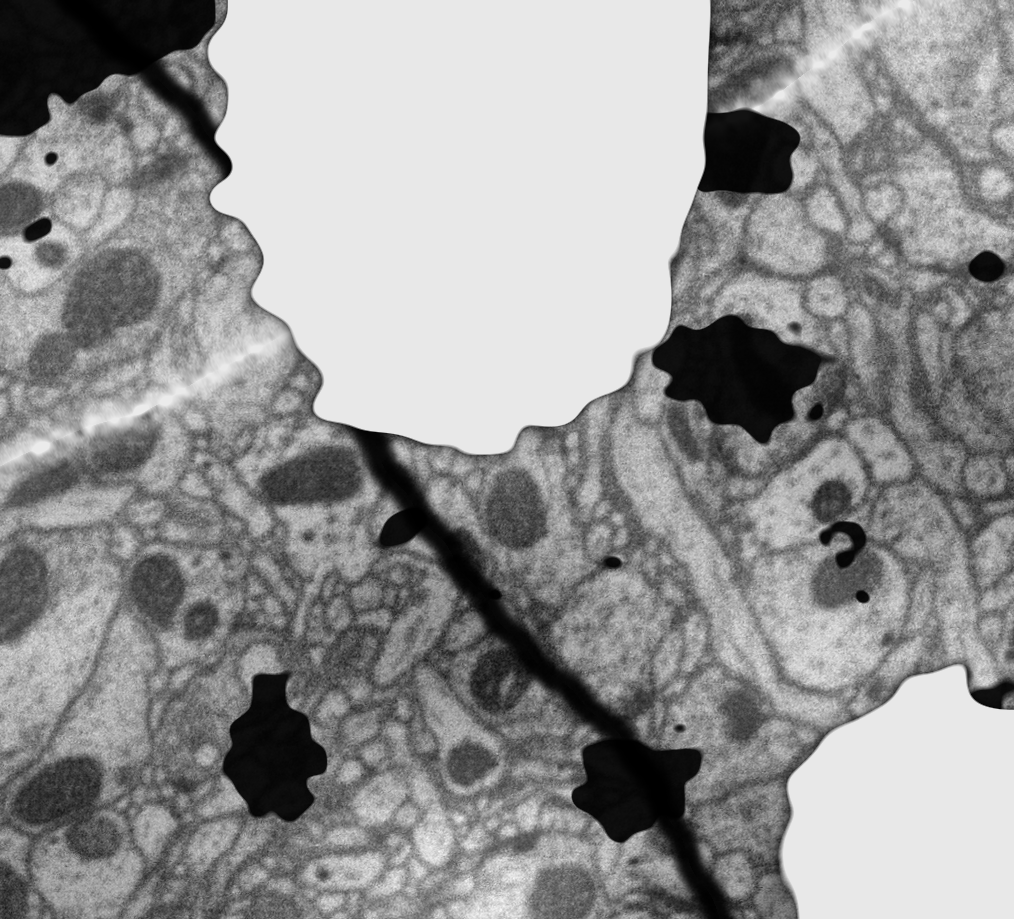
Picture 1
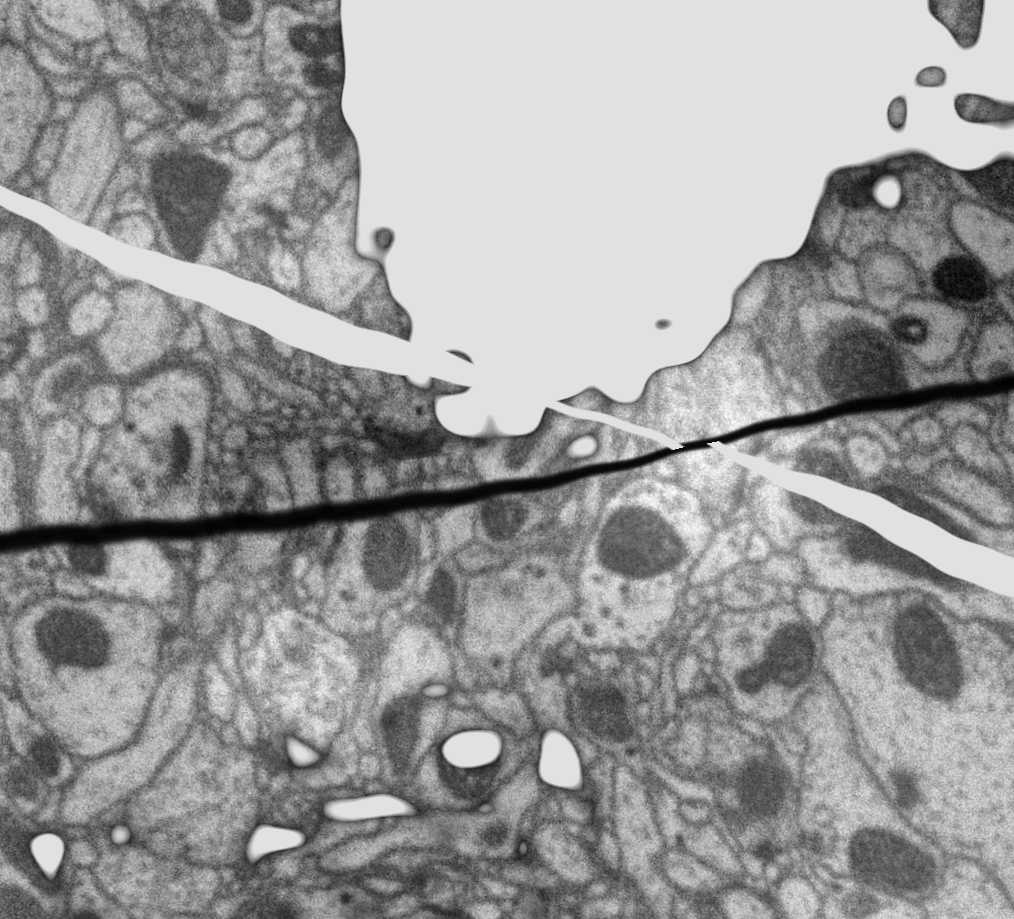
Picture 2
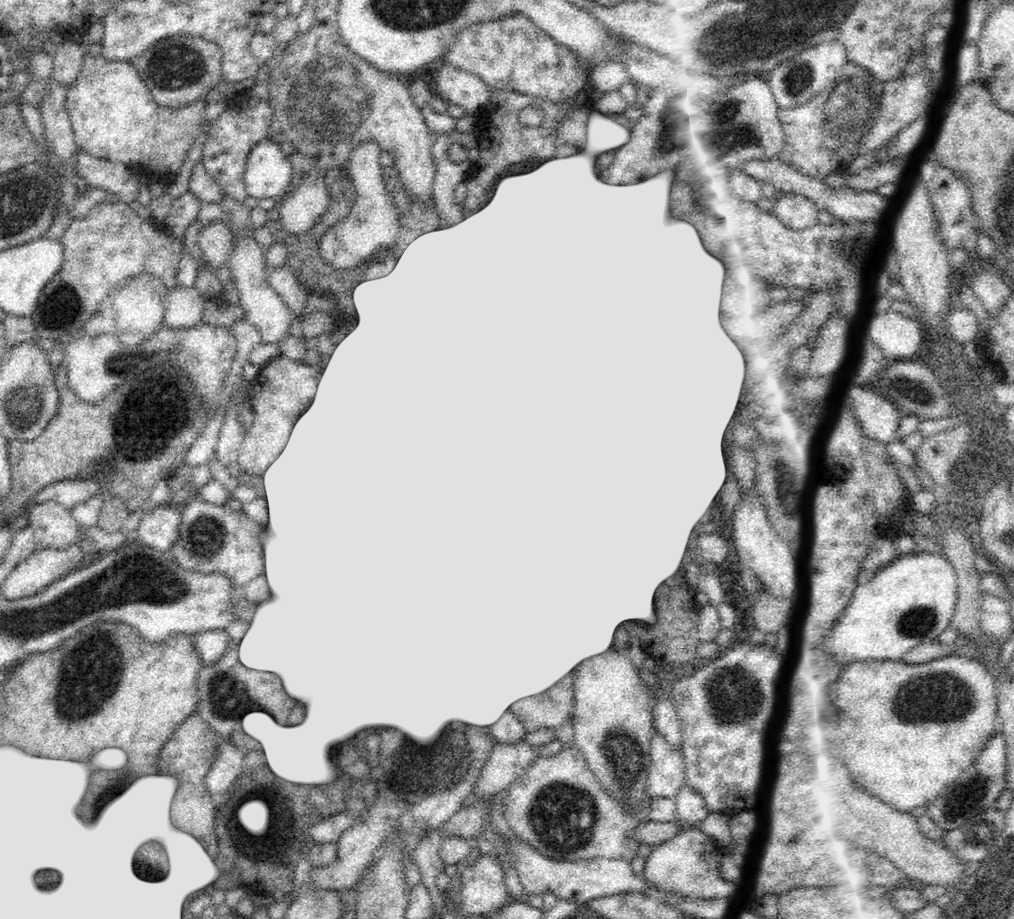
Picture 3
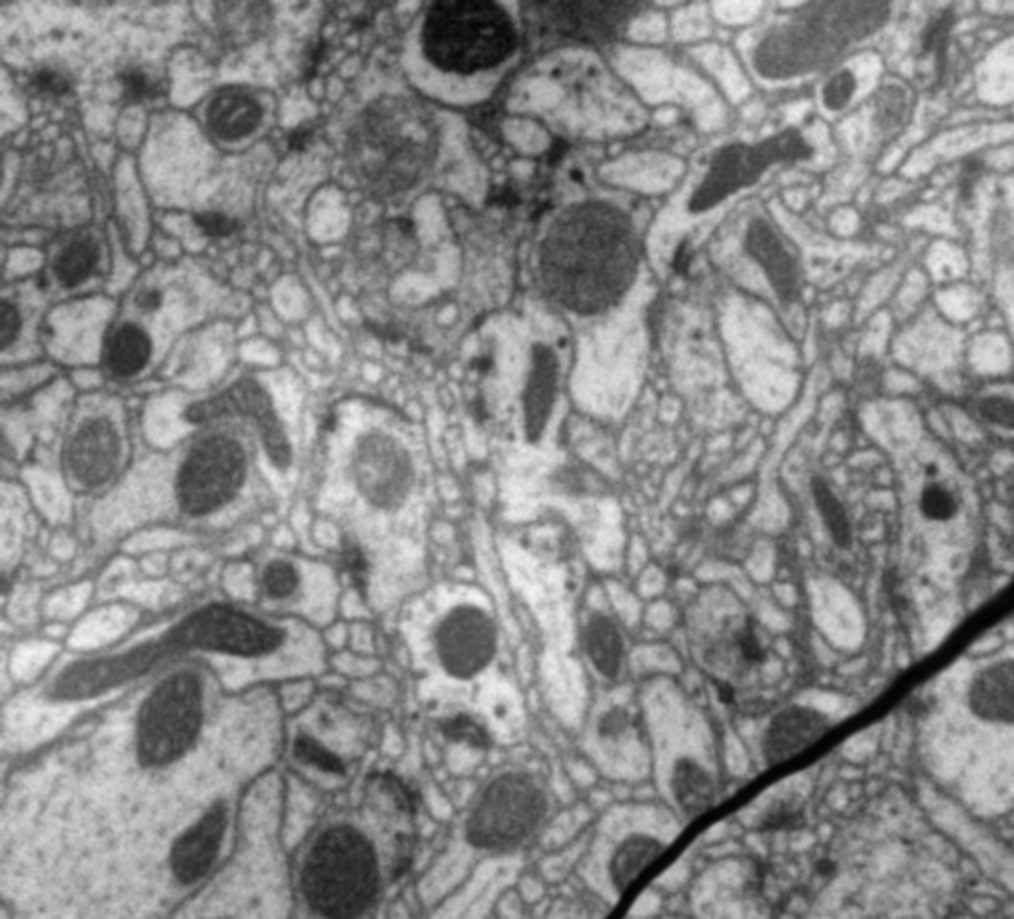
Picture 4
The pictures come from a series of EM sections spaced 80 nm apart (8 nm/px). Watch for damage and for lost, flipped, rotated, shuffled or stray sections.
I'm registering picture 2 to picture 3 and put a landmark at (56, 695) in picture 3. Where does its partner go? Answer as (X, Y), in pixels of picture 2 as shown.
(958, 666)

